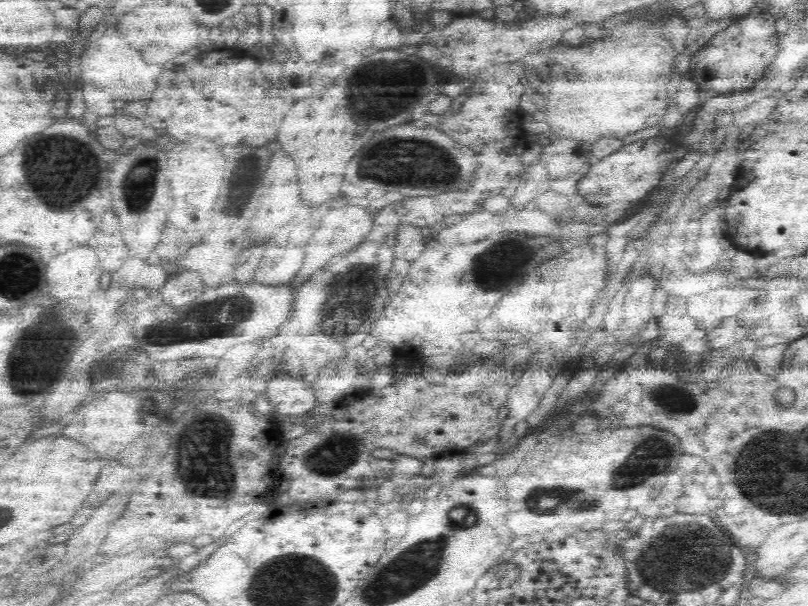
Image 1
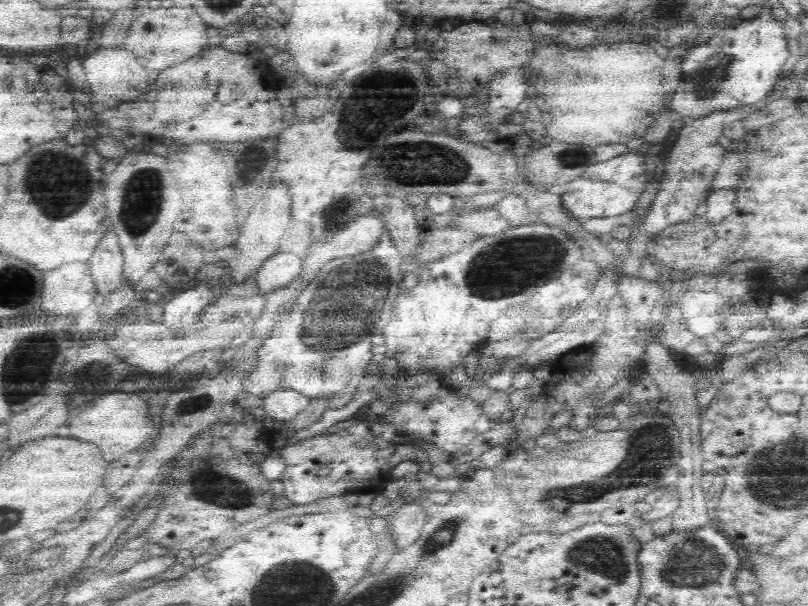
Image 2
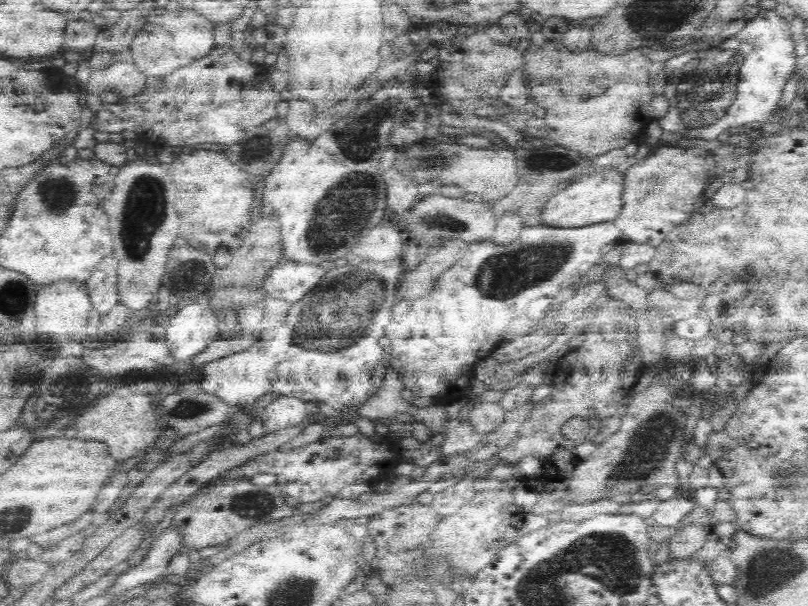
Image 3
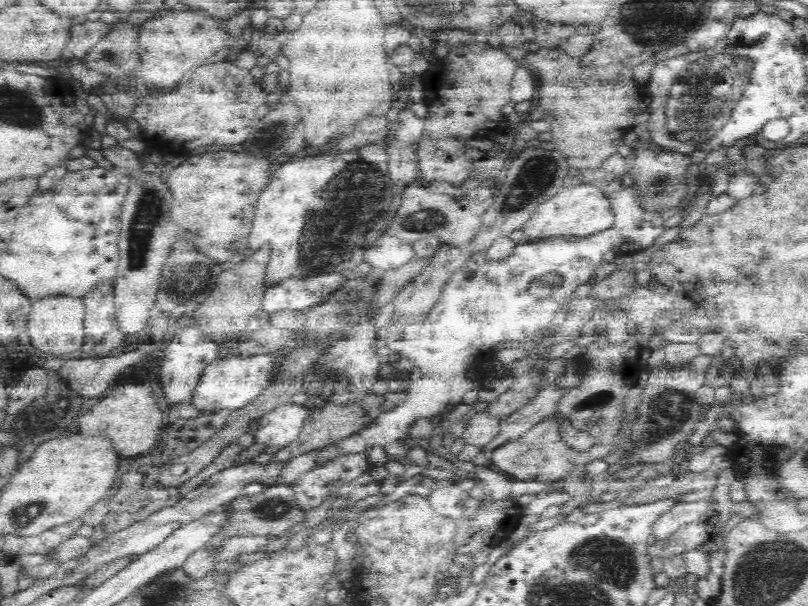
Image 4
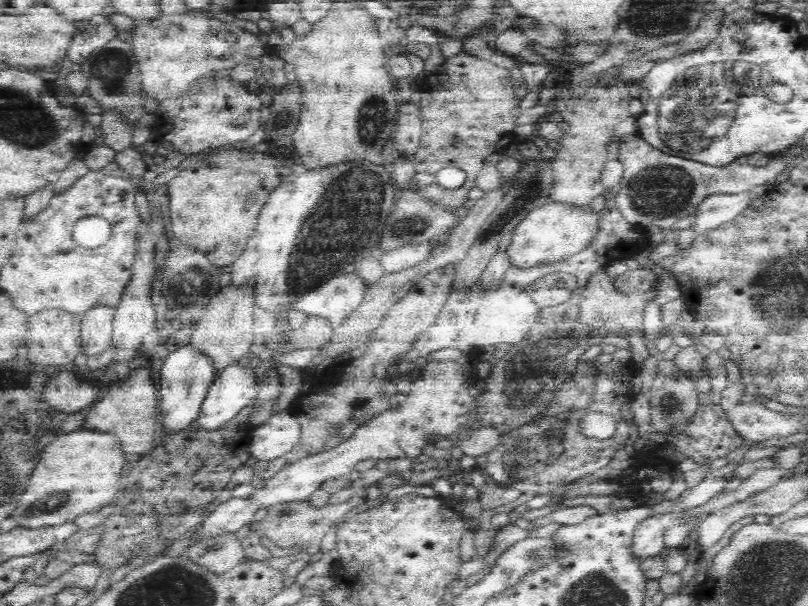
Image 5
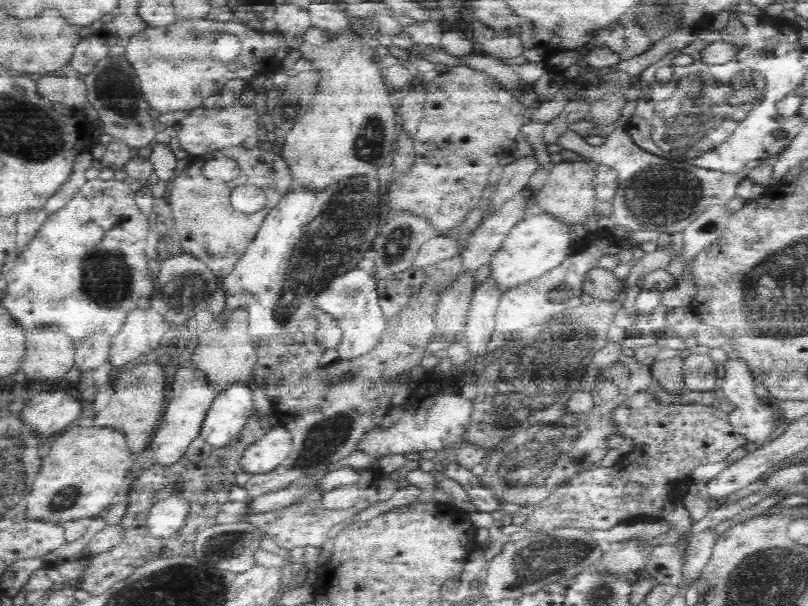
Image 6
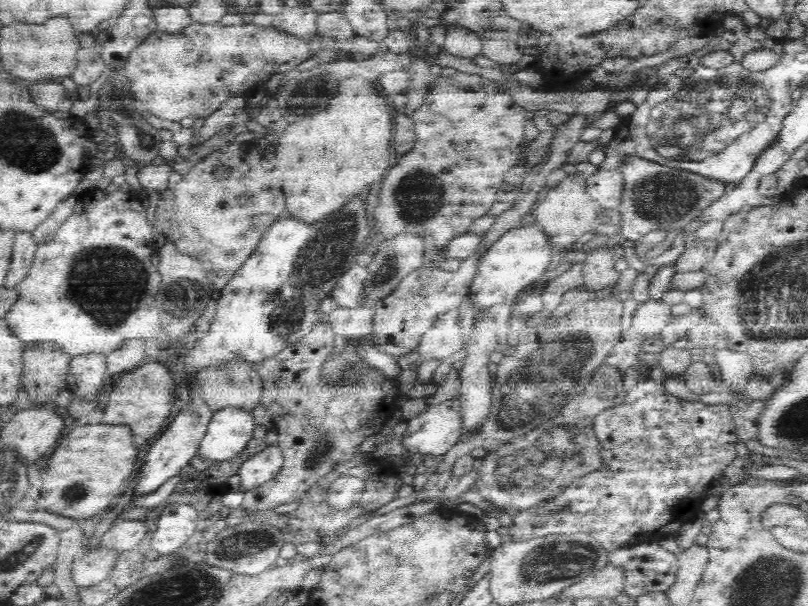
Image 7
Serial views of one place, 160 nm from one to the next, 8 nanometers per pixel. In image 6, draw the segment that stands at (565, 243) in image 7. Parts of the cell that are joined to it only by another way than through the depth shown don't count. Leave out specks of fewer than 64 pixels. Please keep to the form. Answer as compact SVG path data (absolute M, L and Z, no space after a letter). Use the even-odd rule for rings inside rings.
M579 154L582 160L569 161L563 160L554 163L551 168L543 188L538 192L535 203L527 211L529 214L548 214L557 215L562 220L581 224L586 221L591 211L595 208L597 196L595 195L594 178L597 176L598 162L589 157L588 154Z

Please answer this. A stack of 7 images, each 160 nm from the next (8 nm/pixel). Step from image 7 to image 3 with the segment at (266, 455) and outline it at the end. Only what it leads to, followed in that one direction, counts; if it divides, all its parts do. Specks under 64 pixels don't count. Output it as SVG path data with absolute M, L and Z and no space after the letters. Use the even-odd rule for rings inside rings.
M279 395L261 413L261 420L268 433L286 426L300 424L310 411L307 401L292 395Z

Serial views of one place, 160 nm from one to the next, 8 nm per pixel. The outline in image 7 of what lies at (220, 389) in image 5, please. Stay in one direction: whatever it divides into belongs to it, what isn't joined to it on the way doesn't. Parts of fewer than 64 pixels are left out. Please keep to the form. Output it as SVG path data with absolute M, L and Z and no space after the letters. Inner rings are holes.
M245 406L219 407L208 422L198 453L213 461L233 458L252 436L256 420Z

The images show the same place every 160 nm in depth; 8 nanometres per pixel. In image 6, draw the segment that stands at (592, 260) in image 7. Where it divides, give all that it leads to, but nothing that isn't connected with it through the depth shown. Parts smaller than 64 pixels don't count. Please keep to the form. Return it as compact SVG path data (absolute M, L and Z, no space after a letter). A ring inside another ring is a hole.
M598 267L590 270L590 274L586 276L583 292L591 296L594 302L610 304L610 302L620 302L616 298L624 298L627 289L624 282L616 278L613 272Z

